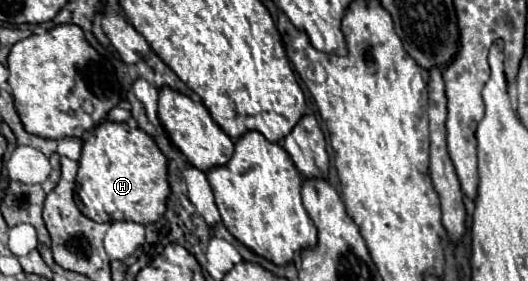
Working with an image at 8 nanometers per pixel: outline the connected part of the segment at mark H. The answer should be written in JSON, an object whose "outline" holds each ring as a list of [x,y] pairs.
{"outline":[[[103,121],[85,137],[75,179],[75,205],[85,217],[97,223],[133,221],[149,225],[163,217],[167,195],[167,159],[145,131],[127,123]]]}

